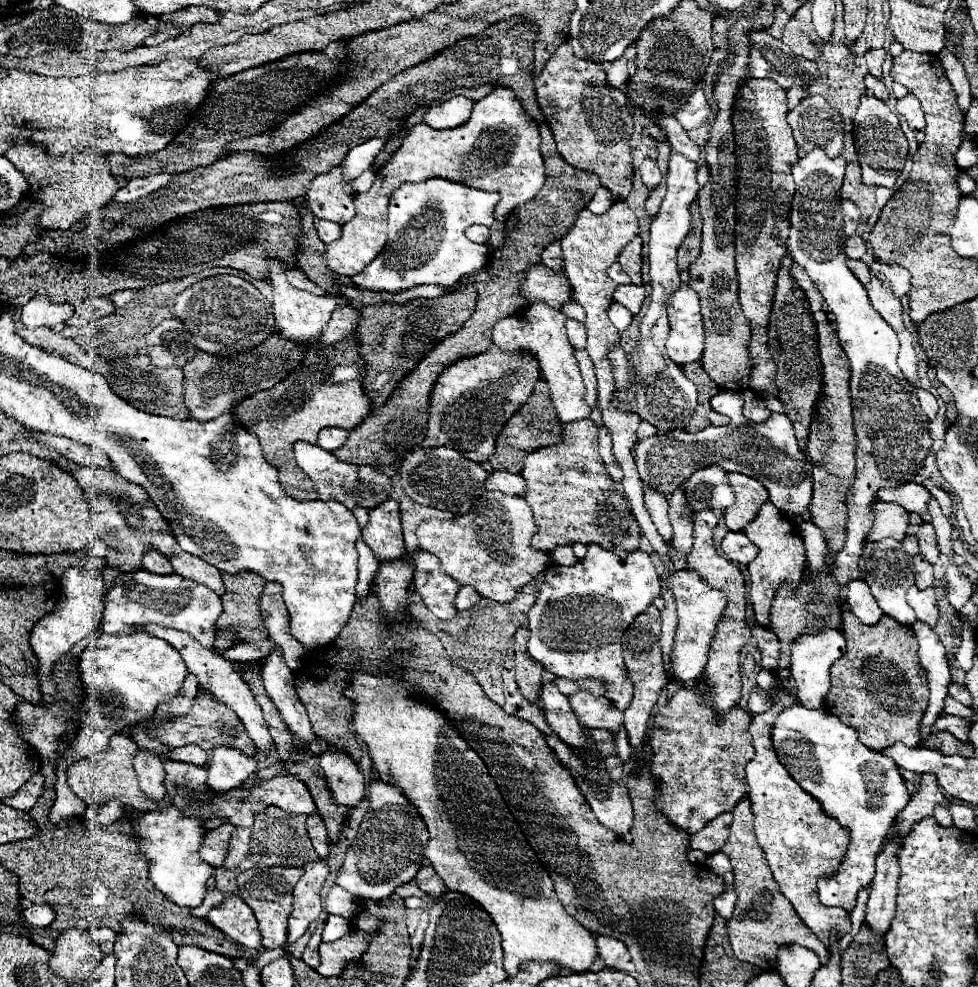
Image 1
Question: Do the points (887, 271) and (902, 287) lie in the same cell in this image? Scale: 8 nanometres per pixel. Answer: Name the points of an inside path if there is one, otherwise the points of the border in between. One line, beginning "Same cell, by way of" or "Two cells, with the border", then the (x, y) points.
Same cell, by way of (896, 279)

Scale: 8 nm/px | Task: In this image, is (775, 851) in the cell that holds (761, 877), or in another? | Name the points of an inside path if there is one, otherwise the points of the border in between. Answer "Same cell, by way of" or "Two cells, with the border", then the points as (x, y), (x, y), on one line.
Two cells, with the border (755, 833), (758, 843), (760, 843), (764, 850), (769, 870), (772, 870), (773, 878), (780, 888), (781, 894), (784, 894)

